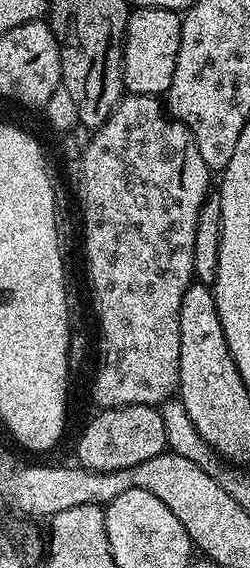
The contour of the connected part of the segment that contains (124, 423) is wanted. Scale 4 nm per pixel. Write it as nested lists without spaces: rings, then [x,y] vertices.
[[[114,406],[99,411],[97,418],[88,422],[88,427],[76,442],[75,461],[85,470],[114,472],[134,468],[142,460],[165,453],[167,447],[166,426],[162,413],[154,406]]]

